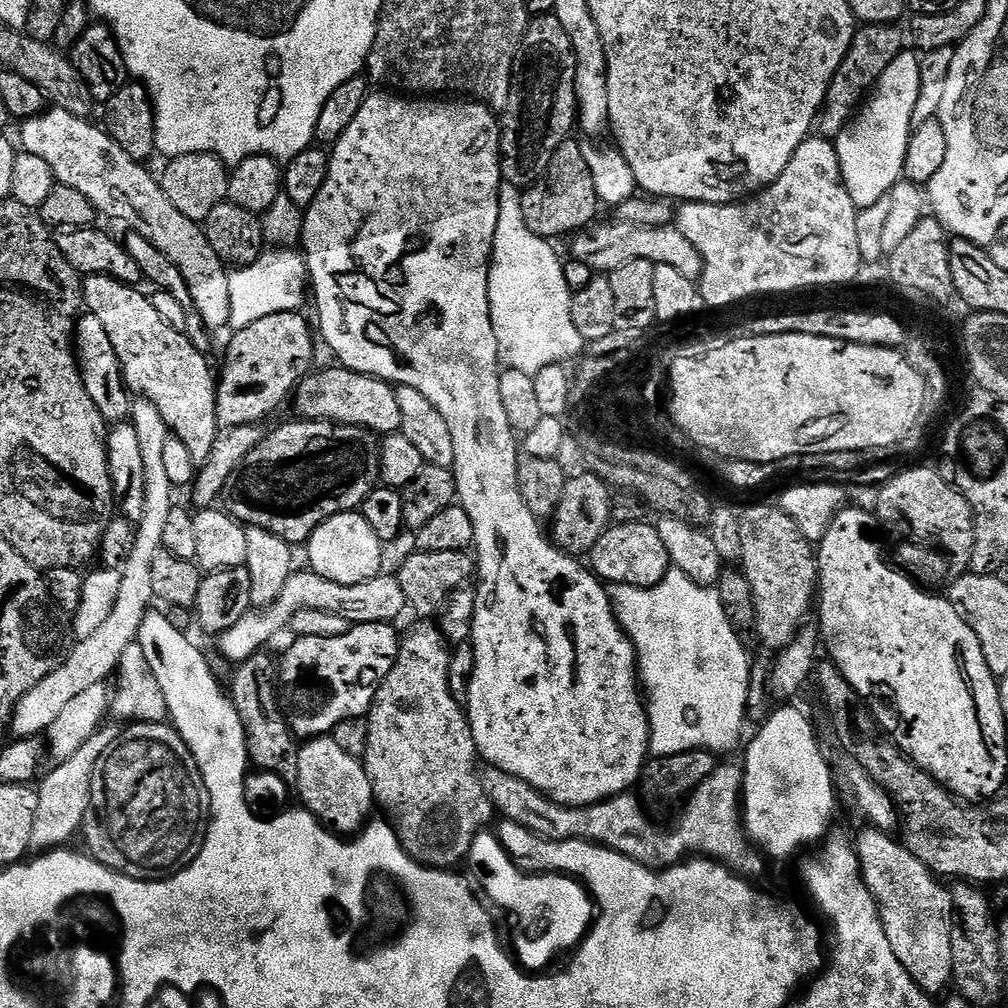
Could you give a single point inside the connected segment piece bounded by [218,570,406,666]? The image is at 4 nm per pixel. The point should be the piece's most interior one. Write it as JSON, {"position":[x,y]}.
{"position":[379,600]}

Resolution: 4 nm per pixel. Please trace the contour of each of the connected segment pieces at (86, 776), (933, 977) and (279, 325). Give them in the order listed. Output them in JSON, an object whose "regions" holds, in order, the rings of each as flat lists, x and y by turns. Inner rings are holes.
{"regions":[[[109,726,101,727,68,760,59,761,56,769,45,775,38,784,38,810,34,814,34,834,32,835,32,848,36,850,56,850,72,835,79,833,84,826,84,815,90,806,90,790,92,789,92,772,98,761,109,748,118,740,118,732],[44,780,44,781,43,781],[41,783,41,784,40,784],[40,848,40,849,38,849]],[[871,826,863,829,865,832,860,837,855,837,854,847,856,856,860,859,860,873,864,876,864,885,870,890,870,894,876,899,876,906,880,910,880,920,884,924,886,930,886,938,890,938,890,950,894,950,894,958,898,958,898,962,902,962,902,966,906,966,906,974,910,974,910,978,914,978,914,982,929,996,939,997,939,992,944,992,953,983,952,967,954,966,954,946,952,938,954,935,954,909,952,906,952,893,946,887,943,888,941,881,926,866,922,866,922,862,918,862,918,858,914,858,914,854,910,854,910,850,905,848,899,839,891,840,893,837,889,833,882,832,878,828]],[[283,312,270,314,267,318,258,318,258,322,250,322,250,326,239,329,235,335,228,344,224,369,221,372,219,369,216,385,216,417,224,430,260,424,287,396,289,399,301,380,313,371,318,343,313,325,311,328,307,318,300,312]]]}

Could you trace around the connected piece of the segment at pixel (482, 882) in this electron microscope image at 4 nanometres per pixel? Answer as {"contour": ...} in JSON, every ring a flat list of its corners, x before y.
{"contour":[[481,830,471,843,466,868,469,868,473,883,502,909,515,916,518,922,518,934,514,938,515,957,519,965,530,972,542,972,556,956,572,948,575,949,587,936,596,916,596,908,588,890,573,877,563,873,543,873,544,876,530,876,520,872,508,852,505,851,499,837,488,830]]}

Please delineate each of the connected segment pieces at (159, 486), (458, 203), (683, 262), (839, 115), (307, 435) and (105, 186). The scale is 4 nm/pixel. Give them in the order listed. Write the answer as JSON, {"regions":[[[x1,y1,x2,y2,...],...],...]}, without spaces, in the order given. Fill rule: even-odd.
{"regions":[[[133,399,130,422,134,426,134,434,138,434,138,446,142,449,144,516,138,522,136,546,122,565,123,576,118,598,100,629,90,634,88,640,77,643,64,663,55,672,42,678,42,682,38,682,38,686,30,689,20,700,10,721,10,728,16,731,17,737,36,738,47,733,54,718,58,718,58,714,62,714,62,710,66,710,66,706,78,698,78,694,82,694,82,690,90,690,90,686,105,683,119,669,122,654,126,654,131,644,137,643,140,627,150,611,148,600,153,599,152,567,165,547,164,535,168,532,168,519,172,516,172,476,168,473,170,433,162,414,158,414,158,406,154,406,152,400]],[[384,90,373,91,367,98,366,102,362,102,362,110,358,110,358,115,354,118,354,122,350,122,350,126,346,130,346,134,342,134,342,138,336,141,331,149,328,157,328,177,322,186,322,190,318,190,318,198,314,198,314,202,303,213,304,231,302,233,302,255,304,261,308,263,308,275,310,277,310,288,316,292,316,312,320,315,320,328,318,324,318,332,322,337,323,343,330,346,333,357,343,367,361,372,367,376,375,376,377,380,386,380,393,385,404,385,413,387,418,390,419,394,424,395,430,402,430,406,438,413,442,414,442,418,446,420,446,425,450,428,450,435,454,442,454,462,451,466,452,475,456,477,456,495,460,507,466,510,466,514,470,514,470,522,474,522,474,564,478,569,478,580,480,576,480,585,475,585,476,591,476,609,473,614,472,633,470,643,474,650,474,662,476,669,472,675,470,682,470,694,466,701,466,711,468,713,468,725,474,734,474,742,476,750,481,761,485,760,485,765,502,770,506,774,510,774,514,778,518,778,523,784,534,786,534,790,538,790,542,795,548,796,556,804,565,804,568,808,584,808,587,804,601,804,604,800,609,800,612,796,625,795,629,790,637,787,638,781,644,775,644,765,650,759,648,750,648,713,646,711,645,701,642,699,642,688,638,683,638,665,636,662,636,648,628,639,627,632,620,627,618,612,612,609,612,604,608,601,609,589,605,587,599,576,595,572,584,568,579,559,568,555,567,552,560,551,555,543,540,529,541,521,526,506,526,502,520,493,518,486,518,436,513,432,510,426,510,418,506,418,506,410,502,407,502,394,498,390,498,382,500,381,500,373,502,365,498,354,498,342,494,338,494,326,492,325,492,315,490,314,490,298,488,297,488,266,492,263,492,247,494,246,494,234,498,226,498,214,500,213,500,186,502,177,500,175,500,129,501,121,498,119,497,113,489,108,486,104,478,104,471,99,464,98,405,98,400,94,389,94]],[[623,222,600,223,593,223,575,233,570,240,572,243,571,259,586,262,586,266,590,266,593,273,607,274,614,270,622,270,622,266,628,265,629,262,645,260,655,265,672,266,683,277,695,282,699,281,704,269,702,258,698,254,698,250,694,250,694,246,690,246,690,242,686,242,686,238,682,238,682,234,674,226,655,228,654,226]],[[866,24,857,27,852,35,850,50,846,50,846,58,842,58,842,66,834,74,824,99,824,107,818,117,819,135,825,138,835,138,840,135,843,128,847,128,855,117,858,109,868,99,875,88,878,78,898,58,900,52,905,51,906,40,901,32,892,24],[904,39,904,40,903,40]],[[300,418,297,421,297,424,288,424,285,428,278,429,273,436,272,433,265,435,264,441,244,459,239,472,232,477,232,483,226,489,226,501,228,500,226,508,232,519,239,520,245,526,261,527,262,530,269,531,270,534,284,539,288,545,298,546,300,544,300,546,304,546,307,545,308,539,314,534,314,530,318,530,318,526,322,526,322,522,326,522,343,512,357,511,363,505,366,497,372,493,373,488,377,487,380,480,380,446,382,440,377,433,370,431,369,428,359,428,349,424,332,424,328,420,305,420]],[[64,108,47,109,21,123,21,147,23,151,45,159,57,183,81,191,99,215,126,224,127,229,138,233,165,254,186,279,203,324,211,332,227,329,230,320,230,274,227,265,214,253,203,227,186,218,174,206,162,190,159,179,154,174,152,176,141,161,131,158,103,127,98,128,92,123]]]}

